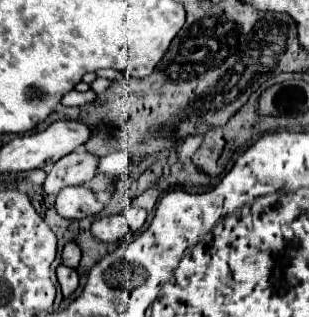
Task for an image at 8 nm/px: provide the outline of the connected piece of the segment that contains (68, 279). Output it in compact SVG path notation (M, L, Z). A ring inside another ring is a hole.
M59 265L57 267L57 281L61 285L61 291L63 291L63 297L69 297L77 285L79 285L79 277L77 277L77 271L71 269L71 267L65 267L65 265Z

